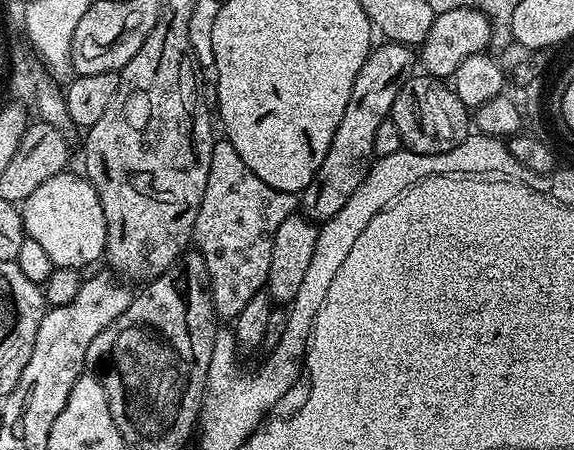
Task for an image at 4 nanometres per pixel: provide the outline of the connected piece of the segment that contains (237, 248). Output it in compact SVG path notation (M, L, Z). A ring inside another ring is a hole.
M227 137L213 142L210 177L206 177L206 193L202 193L202 205L194 221L192 243L198 248L208 270L208 290L212 293L212 307L217 320L235 321L238 313L242 313L242 308L250 302L250 297L265 290L270 273L270 249L274 249L274 233L278 233L278 225L282 225L282 221L286 221L297 207L297 196L266 185L266 181L262 181L262 177L258 177L246 161L242 161L238 149L230 145Z

